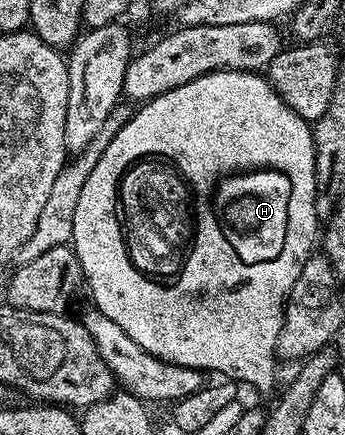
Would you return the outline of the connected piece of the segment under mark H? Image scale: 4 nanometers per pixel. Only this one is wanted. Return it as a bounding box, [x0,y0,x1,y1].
[71,72,321,392]

